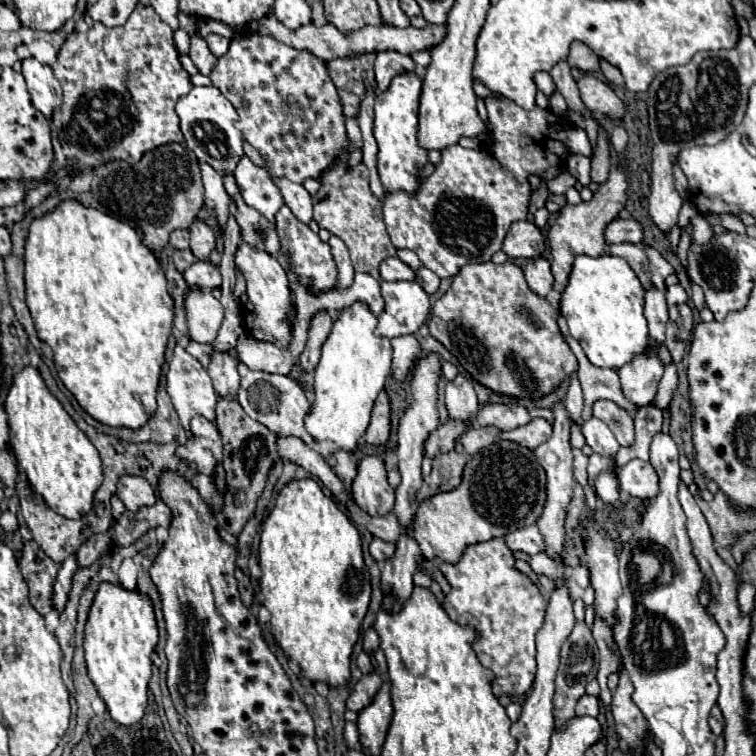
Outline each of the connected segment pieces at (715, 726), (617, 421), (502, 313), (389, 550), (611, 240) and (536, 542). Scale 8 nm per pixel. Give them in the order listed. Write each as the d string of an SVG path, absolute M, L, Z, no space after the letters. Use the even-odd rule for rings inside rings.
M714 706L712 712L710 712L710 728L716 736L722 734L722 730L724 730L724 718L722 718L722 712L720 712L718 706Z
M598 400L592 410L594 410L594 416L612 430L620 446L634 444L634 422L626 410L622 410L620 406L608 400Z
M514 262L466 264L428 318L430 334L482 386L500 396L540 400L578 370L578 360L558 328L558 312L534 294Z
M374 538L374 540L370 542L368 550L370 550L370 554L372 554L372 558L374 558L376 562L384 562L384 560L388 560L388 558L394 554L394 544L392 544L392 542L384 542L384 540L380 540L380 538Z
M614 218L606 230L604 230L604 240L606 244L640 244L642 242L642 226L636 220L622 220L622 218Z
M534 524L506 534L504 540L512 552L520 550L520 552L526 552L532 556L542 550L542 536L538 536L538 528L534 528Z

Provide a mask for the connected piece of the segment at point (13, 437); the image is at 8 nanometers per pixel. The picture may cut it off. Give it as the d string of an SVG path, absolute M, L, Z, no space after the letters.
M36 368L16 374L4 402L10 424L10 446L18 468L26 472L32 490L64 518L82 518L92 510L94 492L102 484L102 462L98 450L74 424L62 404L50 394Z

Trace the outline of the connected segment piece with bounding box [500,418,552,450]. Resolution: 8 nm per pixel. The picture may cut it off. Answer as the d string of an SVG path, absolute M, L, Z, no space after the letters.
M534 418L530 424L520 426L516 430L508 430L508 432L500 432L500 440L508 440L508 442L516 442L524 448L534 450L536 446L540 446L542 442L546 442L550 438L550 424L542 418Z

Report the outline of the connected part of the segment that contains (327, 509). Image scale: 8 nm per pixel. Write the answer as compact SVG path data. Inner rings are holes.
M306 478L306 480L294 480L290 484L286 484L282 488L282 492L278 494L278 500L276 500L276 506L274 510L270 512L270 516L266 518L264 526L262 526L262 534L260 534L260 548L258 548L258 562L260 562L260 570L262 570L262 576L260 576L260 592L264 596L264 608L270 612L270 626L272 626L272 636L276 640L276 644L284 650L284 654L288 656L288 660L296 662L298 668L300 668L300 678L302 680L308 680L312 684L316 682L326 682L330 688L338 688L338 686L346 686L348 680L350 680L350 654L352 654L352 648L358 640L358 634L360 634L360 624L366 616L366 610L368 610L368 604L370 604L370 574L364 566L364 558L362 558L362 544L360 544L360 534L356 530L356 526L350 522L350 518L340 510L340 506L328 498L326 494L322 494L322 488Z

